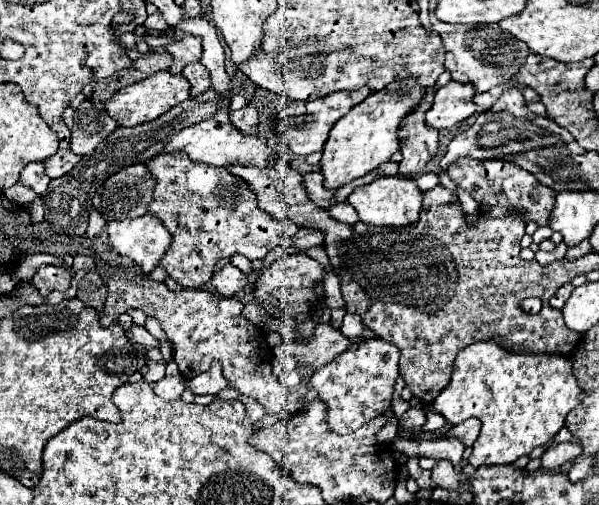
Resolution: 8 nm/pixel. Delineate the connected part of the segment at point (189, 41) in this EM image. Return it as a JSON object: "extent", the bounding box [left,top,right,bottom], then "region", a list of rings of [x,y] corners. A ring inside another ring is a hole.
{"extent":[164,35,202,73],"region":[[[186,35],[180,41],[166,45],[164,49],[174,57],[174,63],[170,67],[170,73],[180,73],[186,65],[190,65],[194,61],[200,61],[202,39],[200,37],[194,37],[194,35]]]}

